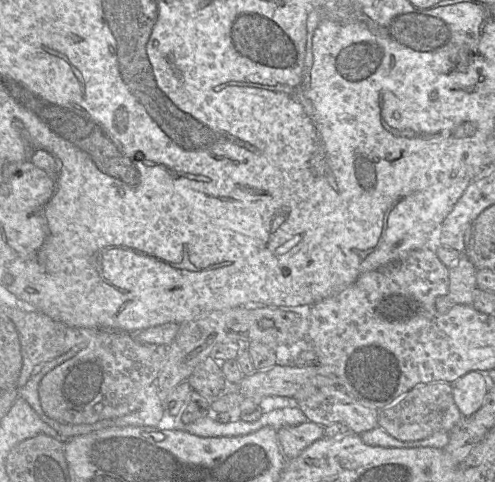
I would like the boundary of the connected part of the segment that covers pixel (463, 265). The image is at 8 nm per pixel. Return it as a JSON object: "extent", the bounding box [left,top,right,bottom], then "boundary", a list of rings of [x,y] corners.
{"extent":[449,255,477,306],"boundary":[[[465,255],[449,268],[449,298],[460,305],[472,306],[476,285],[477,269]]]}

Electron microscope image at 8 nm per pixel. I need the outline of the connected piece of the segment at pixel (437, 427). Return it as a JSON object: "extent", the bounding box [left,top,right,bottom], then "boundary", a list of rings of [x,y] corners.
{"extent":[378,383,453,442],"boundary":[[[449,383],[420,384],[408,391],[392,405],[378,411],[378,426],[397,440],[413,442],[424,440],[442,431],[442,422],[453,385]]]}

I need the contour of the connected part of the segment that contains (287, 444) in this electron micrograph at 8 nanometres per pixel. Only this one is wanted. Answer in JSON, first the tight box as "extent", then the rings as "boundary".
{"extent":[276,421,324,460],"boundary":[[[307,421],[295,426],[285,426],[276,430],[277,441],[286,460],[293,459],[321,439],[324,434],[323,426]]]}

